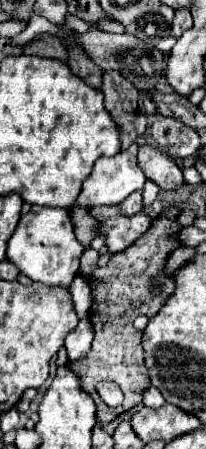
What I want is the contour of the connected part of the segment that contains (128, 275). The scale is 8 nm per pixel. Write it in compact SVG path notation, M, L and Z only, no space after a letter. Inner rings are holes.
M167 208L155 222L153 226L147 230L147 234L143 234L143 238L139 238L133 246L129 246L123 252L117 252L111 256L109 264L95 270L91 276L91 286L93 286L93 306L91 306L91 322L93 322L93 330L95 330L95 340L91 346L91 352L69 364L69 368L79 374L81 378L81 386L83 390L87 390L95 404L97 404L97 420L99 424L105 424L109 420L113 420L115 416L119 416L121 412L141 404L141 394L143 390L149 386L149 374L147 368L143 364L143 348L141 348L141 332L133 326L133 320L141 314L145 314L147 318L155 316L159 312L159 308L163 306L163 300L167 300L167 296L173 292L173 280L163 280L165 274L161 272L165 266L167 256L179 246L177 240L173 240L171 236L175 232L179 232L179 224L175 222L179 210L177 208ZM153 284L161 286L161 292L153 292L151 286ZM141 300L139 308L133 308L133 302ZM99 382L115 382L119 384L125 400L121 406L111 408L107 404L103 404L103 400L97 394L97 384Z

